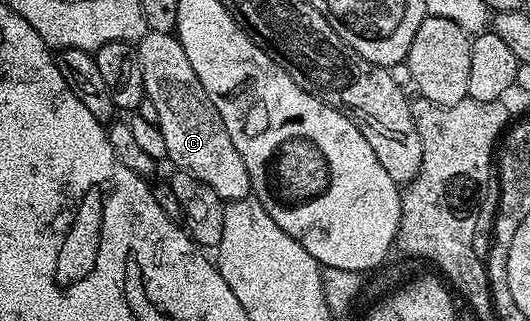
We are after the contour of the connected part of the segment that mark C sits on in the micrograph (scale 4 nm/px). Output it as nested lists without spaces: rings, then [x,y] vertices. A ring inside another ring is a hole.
[[[147,30],[136,46],[146,98],[156,105],[159,114],[158,128],[164,133],[166,159],[174,162],[177,170],[200,177],[224,201],[247,198],[251,194],[248,169],[244,169],[244,160],[236,153],[236,145],[232,145],[232,137],[228,137],[216,105],[204,93],[204,85],[200,85],[200,77],[196,77],[177,34]]]

